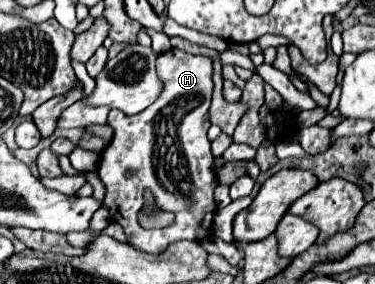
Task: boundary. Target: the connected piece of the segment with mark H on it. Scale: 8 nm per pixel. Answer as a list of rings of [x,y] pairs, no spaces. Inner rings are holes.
[[[170,48],[158,56],[156,72],[164,84],[156,102],[134,116],[110,110],[108,124],[114,128],[114,138],[102,150],[98,164],[100,180],[106,186],[104,206],[110,210],[110,218],[120,222],[128,236],[128,244],[148,254],[158,254],[178,240],[200,242],[208,238],[216,214],[214,188],[218,186],[214,156],[206,136],[210,128],[208,106],[214,86],[212,60],[208,56],[194,56]],[[146,188],[152,190],[158,208],[176,214],[176,220],[170,226],[148,230],[138,224],[138,212],[144,206]],[[202,222],[204,226],[200,226]]]

